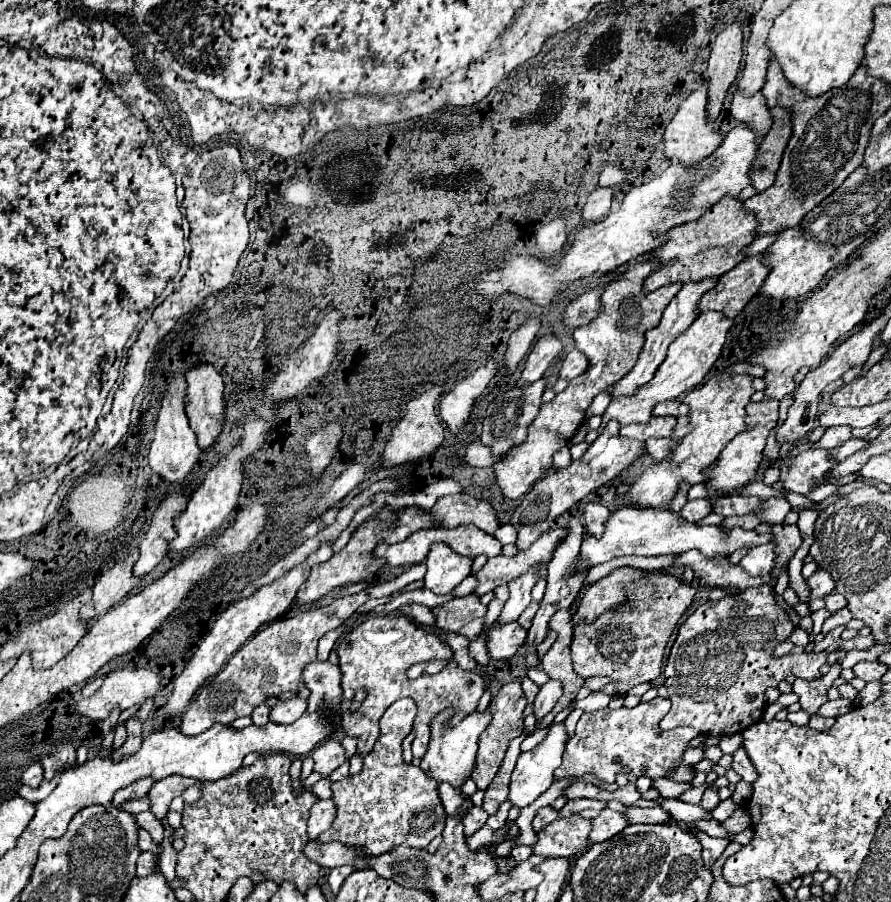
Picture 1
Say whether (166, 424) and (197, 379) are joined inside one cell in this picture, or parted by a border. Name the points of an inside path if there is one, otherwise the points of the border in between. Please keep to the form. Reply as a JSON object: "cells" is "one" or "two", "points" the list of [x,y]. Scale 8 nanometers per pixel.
{"cells":"two","points":[[185,375],[187,382],[186,414],[188,415],[192,430],[196,433],[198,448],[203,451]]}

